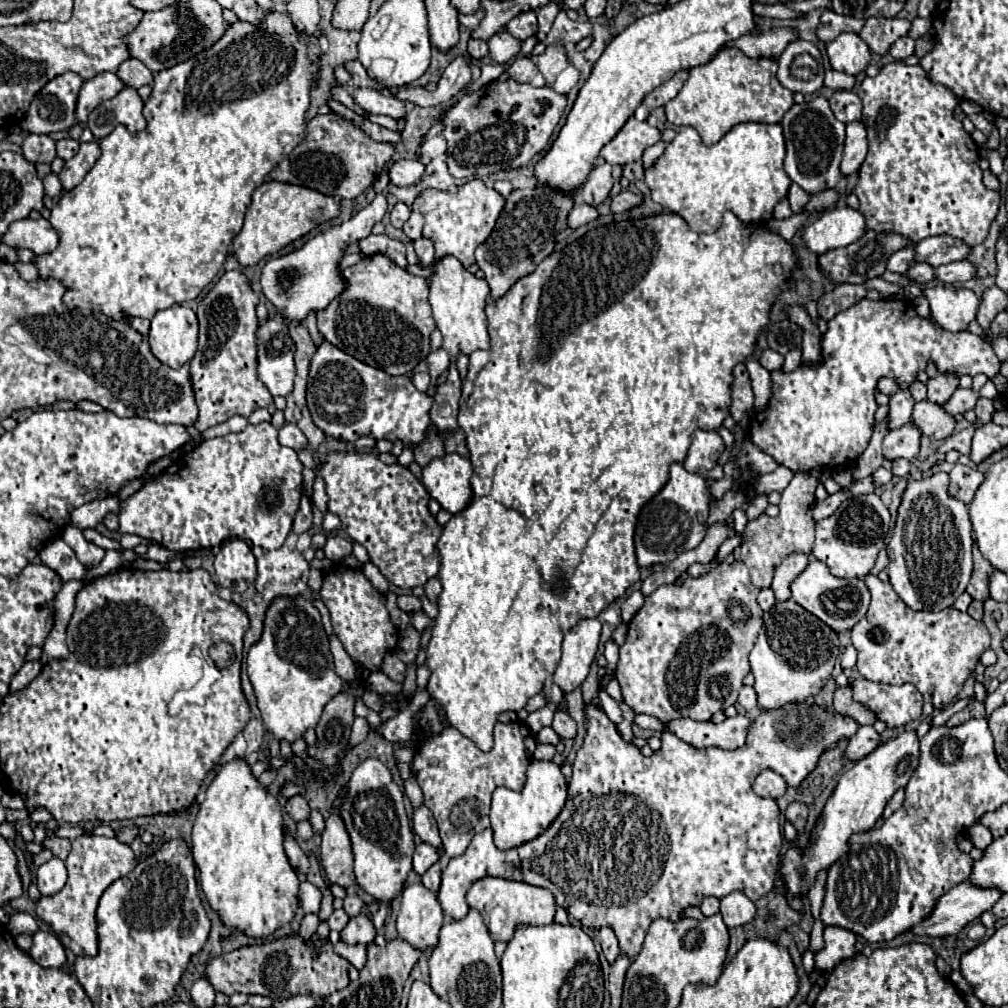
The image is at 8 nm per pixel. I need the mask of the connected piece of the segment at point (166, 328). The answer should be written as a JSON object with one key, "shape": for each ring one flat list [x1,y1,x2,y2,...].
{"shape":[[174,305,156,313,150,325,150,349,170,369,178,369,196,355,198,319,190,307]]}

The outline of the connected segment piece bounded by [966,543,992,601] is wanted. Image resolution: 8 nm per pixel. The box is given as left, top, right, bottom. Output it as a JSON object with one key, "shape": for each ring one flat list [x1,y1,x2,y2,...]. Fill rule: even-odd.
{"shape":[[974,543,972,547,972,559,974,559,974,571,970,577,970,583,966,587,966,593,972,595,972,599,988,599,988,573,992,571,990,563,982,557,982,553,978,551,978,545]]}

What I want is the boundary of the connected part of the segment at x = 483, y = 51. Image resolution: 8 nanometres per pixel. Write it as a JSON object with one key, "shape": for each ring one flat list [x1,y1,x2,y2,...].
{"shape":[[470,39,470,43,468,43,468,53,470,53,470,57,474,57,474,59,486,57,486,55,488,55,488,45,486,45,486,41]]}

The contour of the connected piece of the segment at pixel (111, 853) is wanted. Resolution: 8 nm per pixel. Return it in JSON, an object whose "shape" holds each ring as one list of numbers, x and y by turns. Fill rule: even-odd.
{"shape":[[82,835,72,841,72,851,64,861,68,869,66,885,48,897,38,901,36,915,58,935,62,945,78,955,98,955,98,931,96,931,96,907,102,893,122,875,128,875,136,867,134,853,128,845,118,839,98,837,98,835]]}

